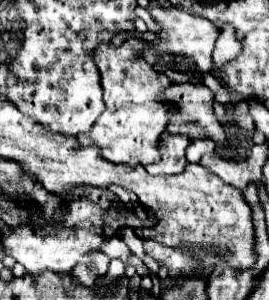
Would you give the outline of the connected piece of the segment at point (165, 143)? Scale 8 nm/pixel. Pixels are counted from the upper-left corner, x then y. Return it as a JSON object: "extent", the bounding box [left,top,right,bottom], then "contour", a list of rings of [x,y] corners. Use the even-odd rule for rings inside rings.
{"extent":[145,135,190,175],"contour":[[[162,135],[162,161],[145,166],[150,175],[171,175],[182,172],[188,161],[186,149],[190,145],[184,135]]]}

